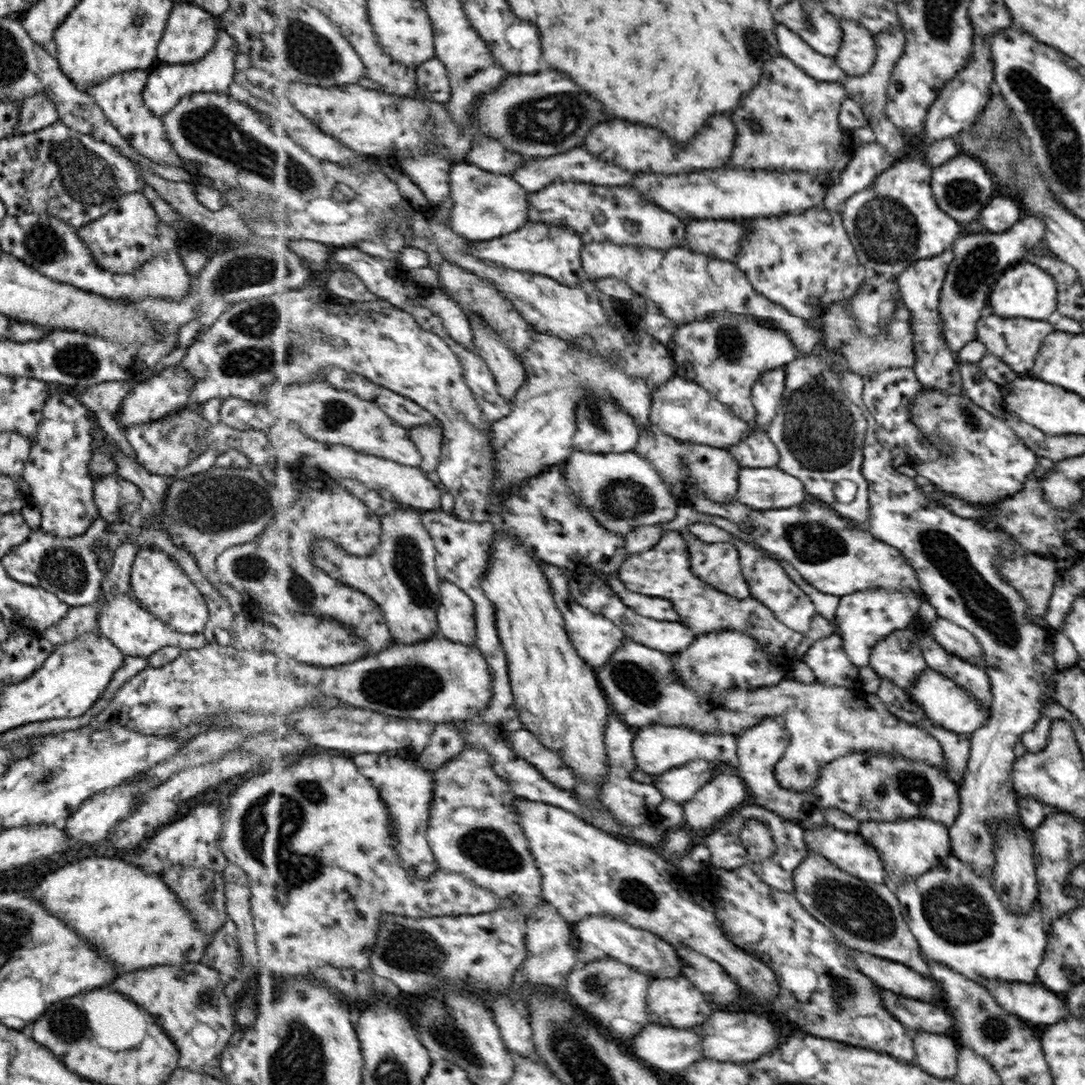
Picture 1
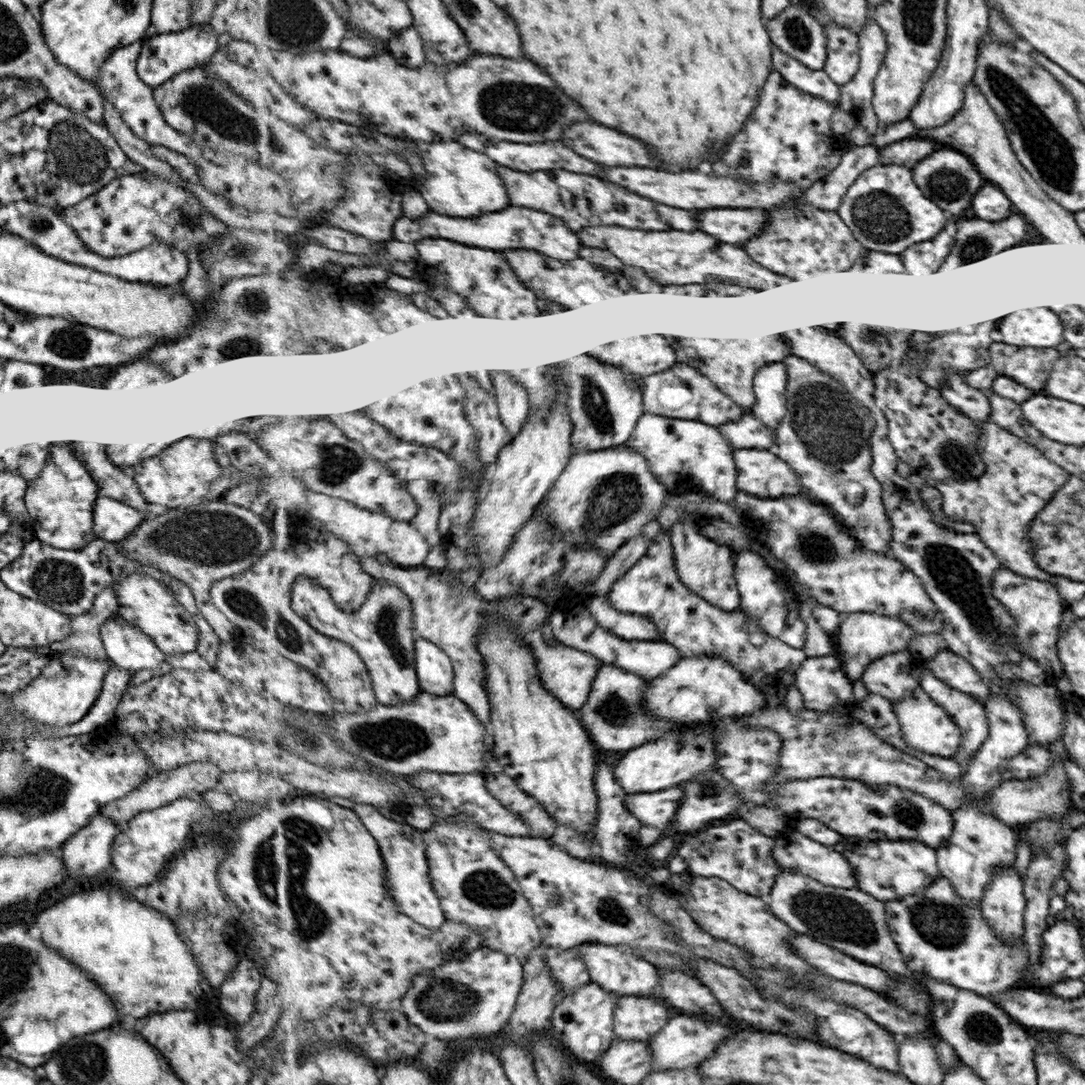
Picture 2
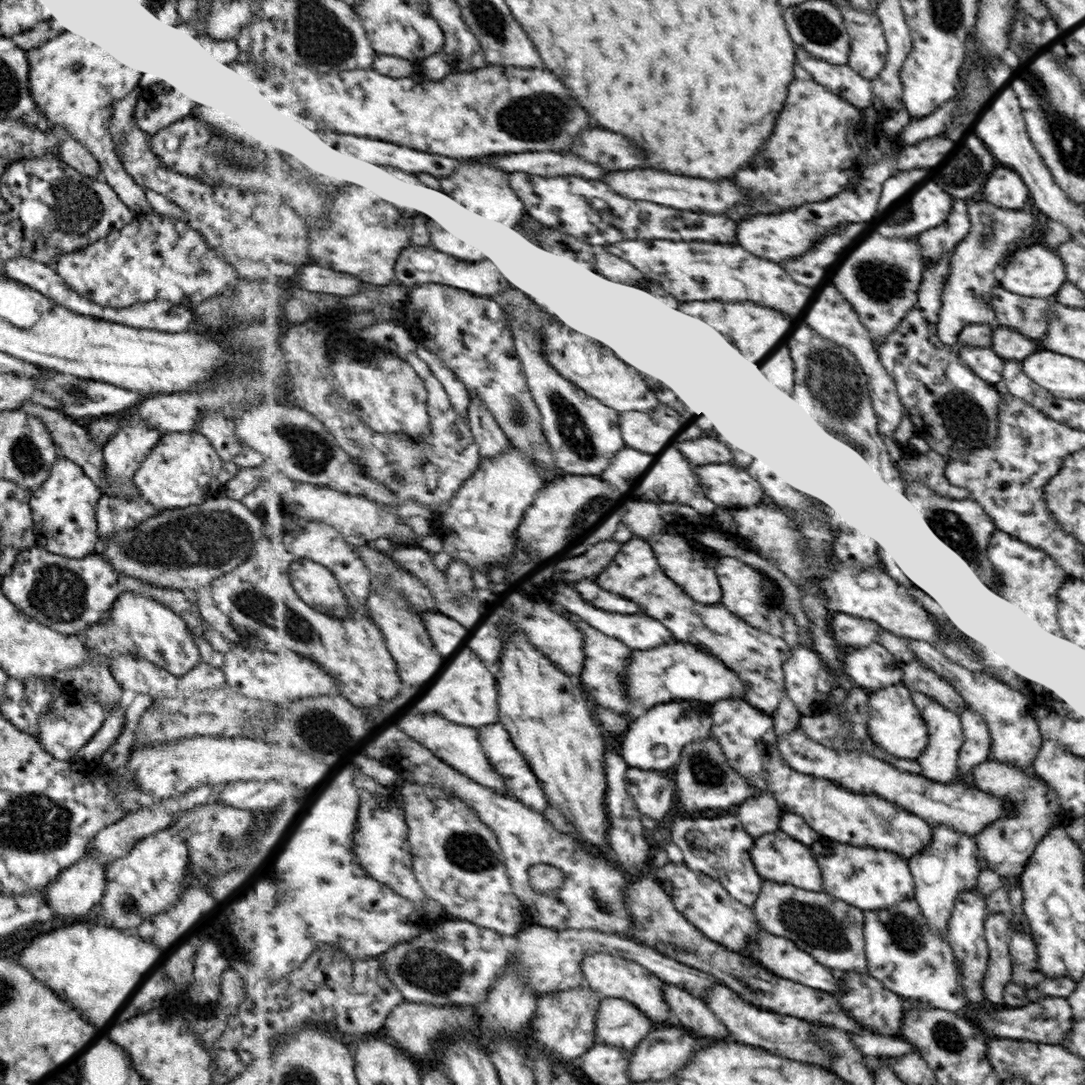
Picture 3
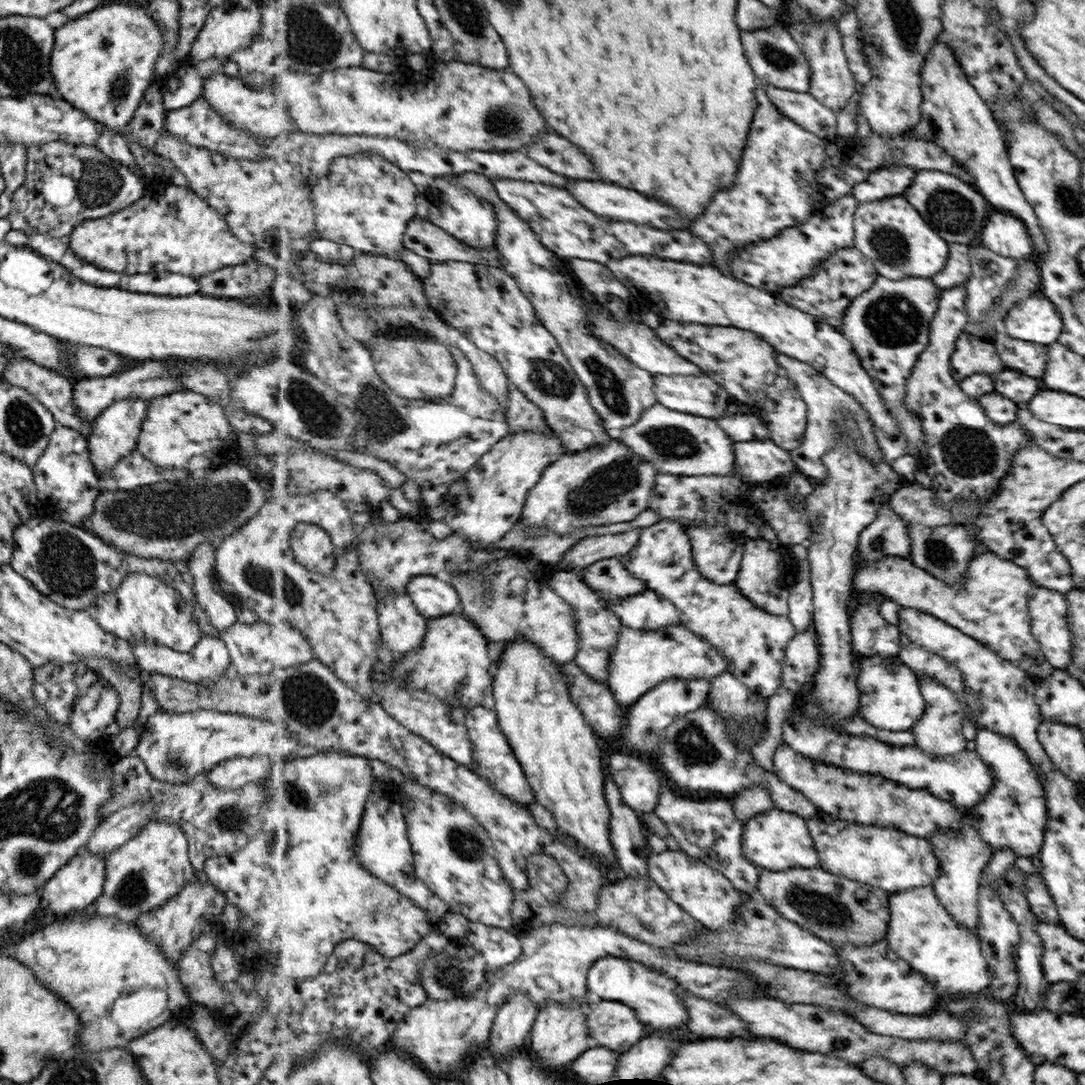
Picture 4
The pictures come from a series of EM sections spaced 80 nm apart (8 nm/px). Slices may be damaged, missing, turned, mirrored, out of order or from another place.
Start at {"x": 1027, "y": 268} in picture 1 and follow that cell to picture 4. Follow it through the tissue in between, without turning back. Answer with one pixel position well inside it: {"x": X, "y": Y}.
{"x": 1036, "y": 320}

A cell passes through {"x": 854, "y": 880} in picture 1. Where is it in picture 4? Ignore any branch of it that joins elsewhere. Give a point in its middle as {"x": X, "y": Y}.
{"x": 843, "y": 912}

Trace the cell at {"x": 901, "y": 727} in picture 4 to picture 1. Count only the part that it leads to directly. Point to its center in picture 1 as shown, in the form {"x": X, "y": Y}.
{"x": 946, "y": 704}

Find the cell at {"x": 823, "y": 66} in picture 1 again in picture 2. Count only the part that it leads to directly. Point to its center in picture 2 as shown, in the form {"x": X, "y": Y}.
{"x": 817, "y": 83}

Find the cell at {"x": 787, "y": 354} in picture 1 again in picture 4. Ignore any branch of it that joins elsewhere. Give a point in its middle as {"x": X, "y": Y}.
{"x": 744, "y": 363}

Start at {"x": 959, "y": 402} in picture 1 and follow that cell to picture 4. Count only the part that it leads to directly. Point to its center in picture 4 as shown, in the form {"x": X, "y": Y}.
{"x": 1011, "y": 516}

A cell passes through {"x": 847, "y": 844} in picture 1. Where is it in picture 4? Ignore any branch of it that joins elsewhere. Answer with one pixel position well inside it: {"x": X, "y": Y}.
{"x": 779, "y": 840}

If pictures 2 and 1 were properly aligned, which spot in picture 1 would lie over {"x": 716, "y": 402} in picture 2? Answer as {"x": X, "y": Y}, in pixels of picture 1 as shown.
{"x": 715, "y": 424}

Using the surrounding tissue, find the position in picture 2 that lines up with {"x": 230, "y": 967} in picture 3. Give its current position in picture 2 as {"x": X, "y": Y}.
{"x": 259, "y": 987}

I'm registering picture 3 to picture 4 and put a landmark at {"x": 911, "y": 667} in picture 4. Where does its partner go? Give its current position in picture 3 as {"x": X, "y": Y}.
{"x": 911, "y": 697}

